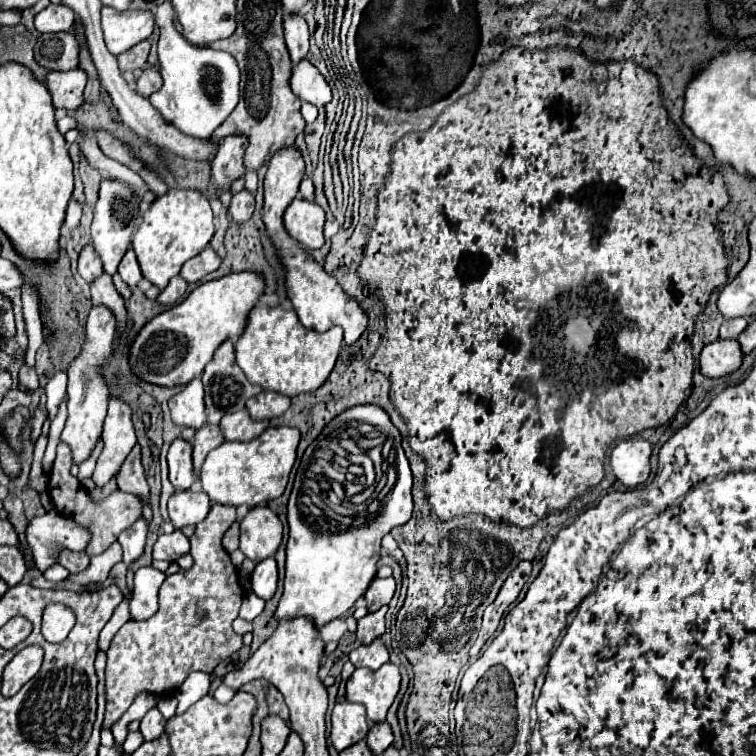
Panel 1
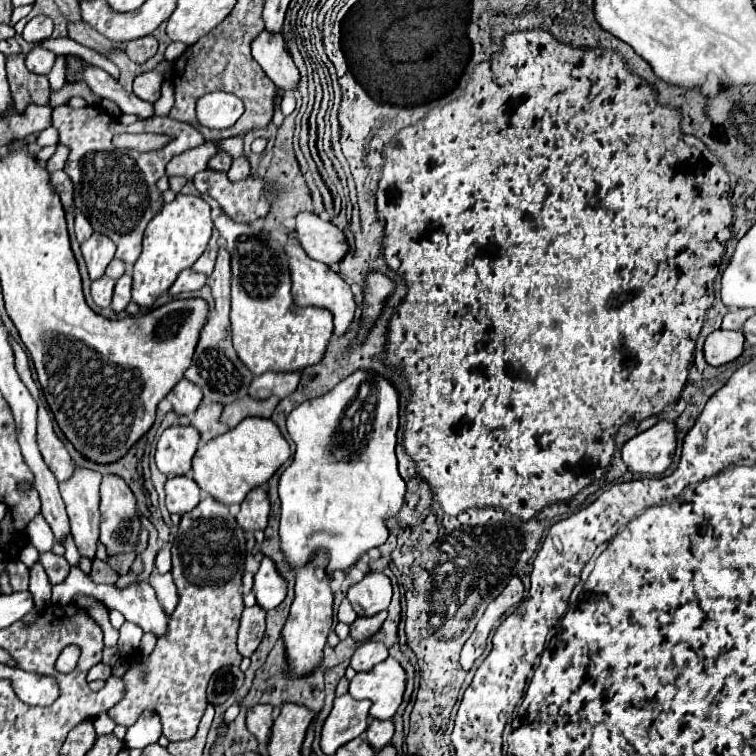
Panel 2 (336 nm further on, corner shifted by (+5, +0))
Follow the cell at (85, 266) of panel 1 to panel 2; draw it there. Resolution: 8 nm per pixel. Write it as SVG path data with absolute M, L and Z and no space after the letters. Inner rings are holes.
M77 213L77 215L75 215L75 235L77 235L77 241L83 243L85 239L91 237L91 233L93 233L93 229L91 229L89 221L87 221L81 213Z

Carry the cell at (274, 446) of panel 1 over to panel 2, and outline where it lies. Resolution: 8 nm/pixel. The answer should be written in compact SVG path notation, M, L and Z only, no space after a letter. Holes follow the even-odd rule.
M247 417L235 429L203 443L193 457L193 479L205 495L215 497L223 505L241 503L245 495L265 485L271 475L289 459L289 443L271 419Z

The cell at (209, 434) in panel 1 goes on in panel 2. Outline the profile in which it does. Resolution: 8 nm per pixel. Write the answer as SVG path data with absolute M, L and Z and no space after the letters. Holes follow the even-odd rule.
M201 403L197 407L197 411L191 417L191 425L201 433L201 441L209 441L213 437L219 437L221 433L225 433L229 427L221 425L219 417L221 417L223 405L217 403Z

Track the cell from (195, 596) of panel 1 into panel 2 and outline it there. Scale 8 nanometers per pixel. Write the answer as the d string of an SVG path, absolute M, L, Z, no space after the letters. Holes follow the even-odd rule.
M205 497L195 509L191 509L189 513L181 517L179 533L171 545L171 553L173 553L171 575L177 585L179 605L169 617L169 631L165 637L157 641L155 651L147 659L139 655L131 659L129 671L123 677L127 693L123 701L119 701L109 711L109 715L119 725L131 727L145 709L155 711L161 715L163 735L169 741L185 741L197 733L197 725L207 709L205 689L211 675L225 665L239 665L243 659L237 651L237 629L239 629L239 619L243 613L241 577L243 577L247 547L245 547L243 529L237 525L235 517L229 513L229 507L221 505L213 497Z

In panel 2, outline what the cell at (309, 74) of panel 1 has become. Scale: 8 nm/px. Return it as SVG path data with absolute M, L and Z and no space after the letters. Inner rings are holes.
M261 31L251 41L253 59L261 65L265 75L283 91L291 91L299 83L299 71L291 59L291 53L285 47L281 33Z

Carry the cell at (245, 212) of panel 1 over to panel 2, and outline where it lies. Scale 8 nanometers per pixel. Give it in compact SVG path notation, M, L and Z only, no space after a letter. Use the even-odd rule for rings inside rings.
M241 155L241 157L233 159L233 165L231 165L231 169L227 171L227 177L229 177L229 181L241 181L241 179L245 179L249 173L251 173L249 159L247 159L245 155Z

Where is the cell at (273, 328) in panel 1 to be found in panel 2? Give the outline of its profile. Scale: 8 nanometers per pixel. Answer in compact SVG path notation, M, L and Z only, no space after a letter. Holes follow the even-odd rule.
M225 213L215 219L215 227L225 239L225 247L231 255L231 313L229 329L233 347L239 359L247 365L253 375L263 375L267 371L301 371L323 359L329 337L333 335L333 315L321 307L297 307L291 297L291 277L289 261L285 249L277 239L271 239L261 229L253 229L249 223L235 223Z

